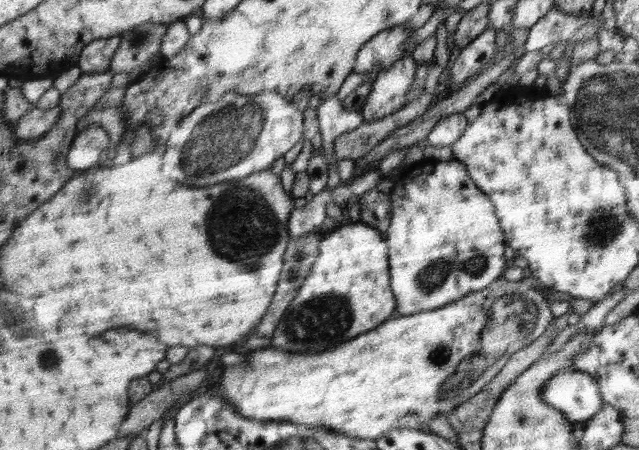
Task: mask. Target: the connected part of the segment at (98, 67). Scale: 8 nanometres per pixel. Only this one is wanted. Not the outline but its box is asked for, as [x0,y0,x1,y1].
[77,36,119,74]

